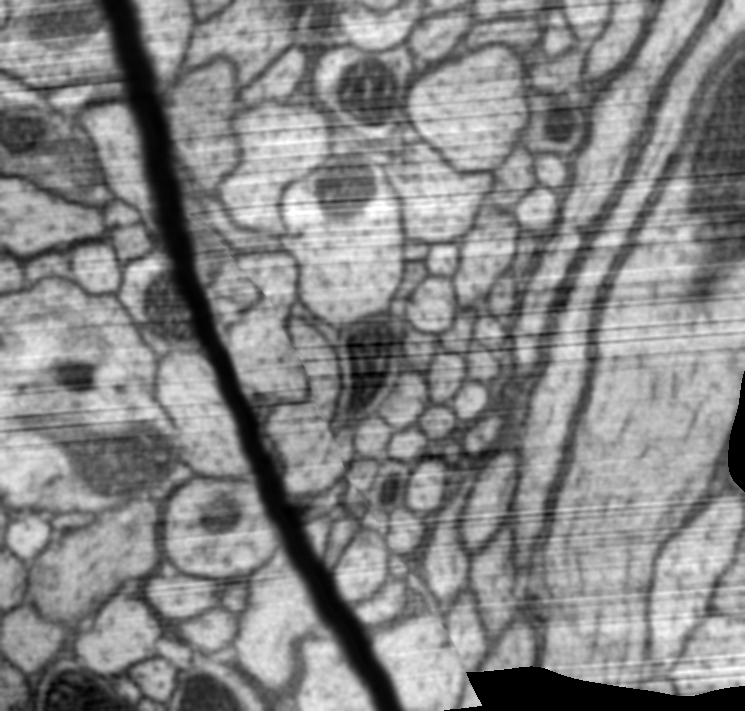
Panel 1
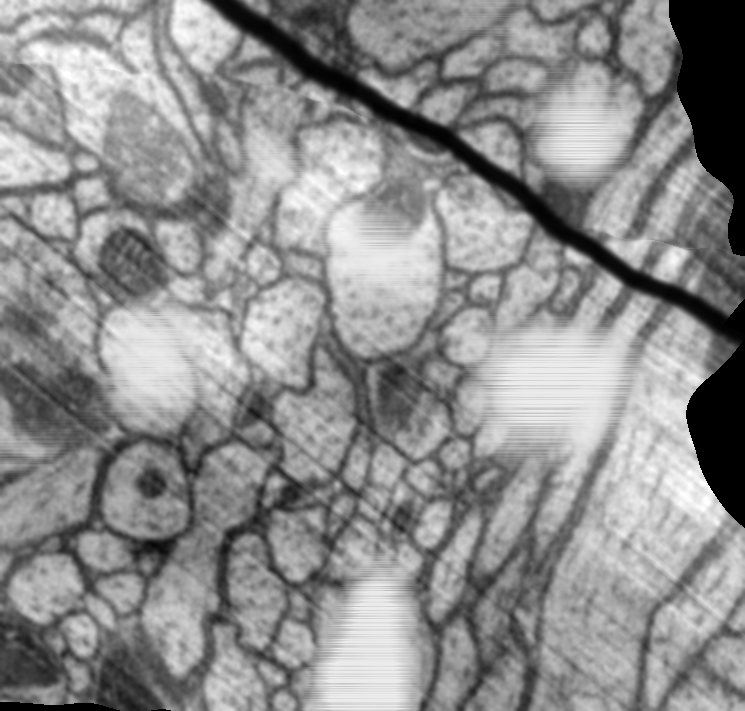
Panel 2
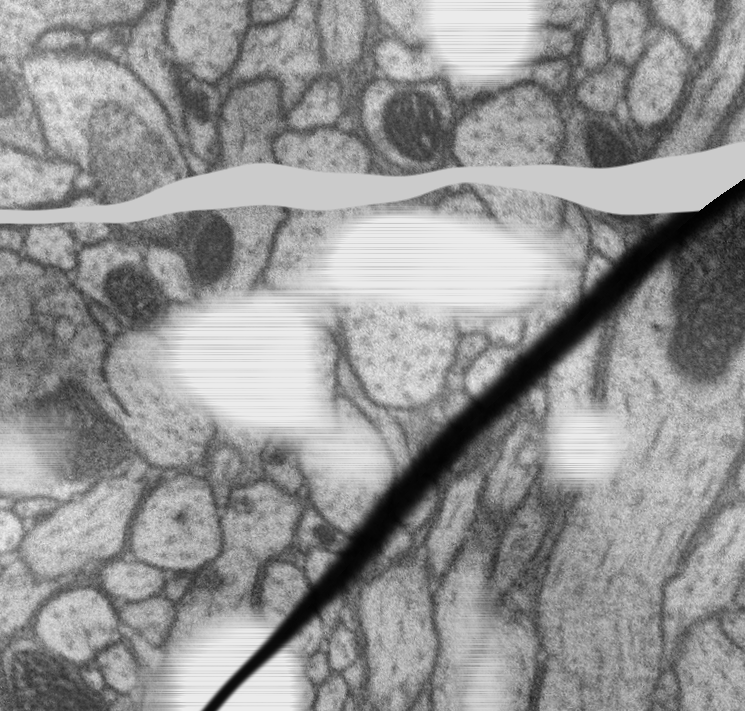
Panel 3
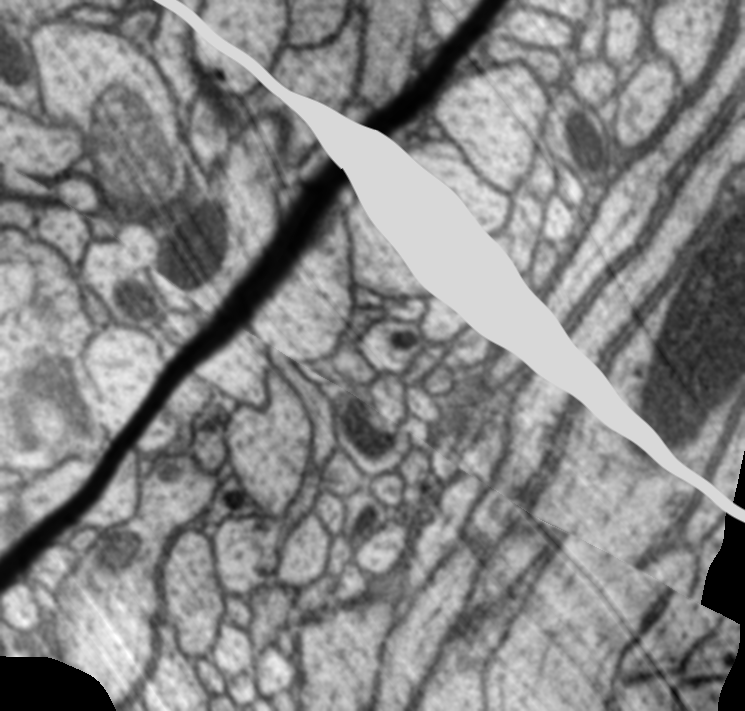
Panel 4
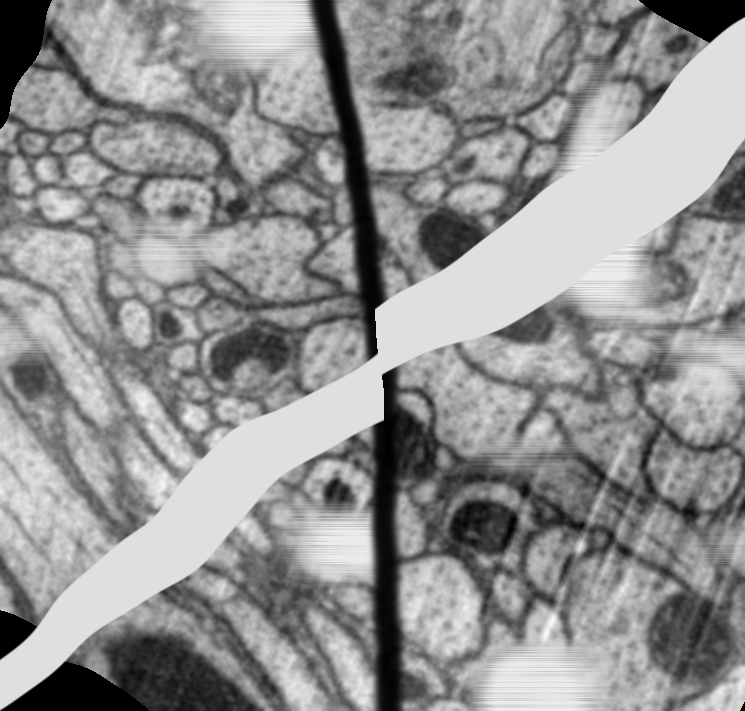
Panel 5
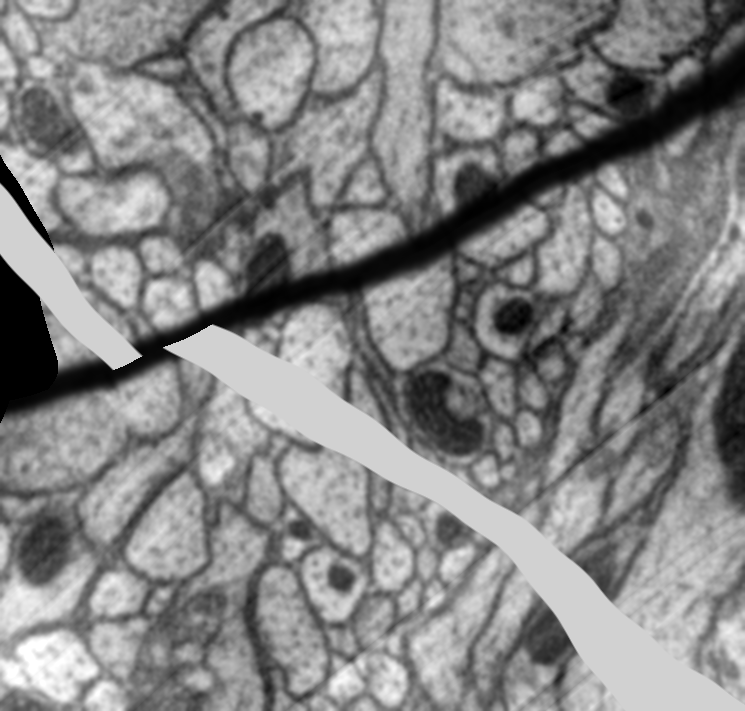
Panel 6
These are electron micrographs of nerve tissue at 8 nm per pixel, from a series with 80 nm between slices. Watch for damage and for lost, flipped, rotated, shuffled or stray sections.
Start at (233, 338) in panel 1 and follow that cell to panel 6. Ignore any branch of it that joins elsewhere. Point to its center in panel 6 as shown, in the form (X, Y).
(317, 345)

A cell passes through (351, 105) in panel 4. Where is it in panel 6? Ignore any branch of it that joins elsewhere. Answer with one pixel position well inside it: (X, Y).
(366, 187)

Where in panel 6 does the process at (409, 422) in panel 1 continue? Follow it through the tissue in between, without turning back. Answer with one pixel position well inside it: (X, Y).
(447, 409)

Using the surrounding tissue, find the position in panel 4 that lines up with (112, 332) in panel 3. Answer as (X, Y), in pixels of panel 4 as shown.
(105, 329)

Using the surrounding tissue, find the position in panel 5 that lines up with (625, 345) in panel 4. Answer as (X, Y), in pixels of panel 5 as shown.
(242, 656)

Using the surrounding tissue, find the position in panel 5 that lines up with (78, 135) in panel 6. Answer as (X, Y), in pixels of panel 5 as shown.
(732, 209)

